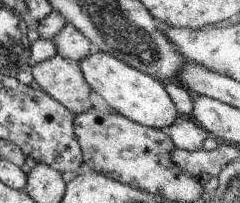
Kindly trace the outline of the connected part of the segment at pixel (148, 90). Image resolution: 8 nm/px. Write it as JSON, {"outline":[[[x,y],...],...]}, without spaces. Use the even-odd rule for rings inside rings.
{"outline":[[[93,50],[93,53],[79,62],[87,84],[115,110],[137,124],[162,129],[170,127],[179,116],[173,100],[165,90],[165,83],[141,72],[116,56]]]}

